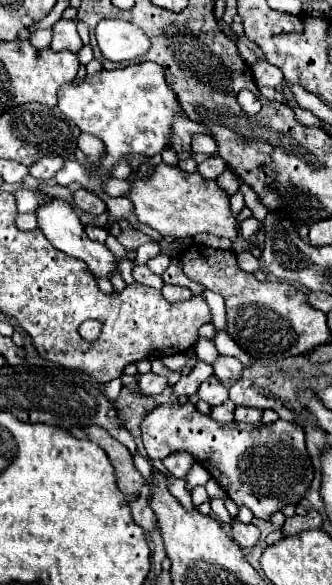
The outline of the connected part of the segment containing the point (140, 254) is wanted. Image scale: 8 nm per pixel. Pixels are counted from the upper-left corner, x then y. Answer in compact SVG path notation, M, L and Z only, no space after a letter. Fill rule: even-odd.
M146 242L146 244L142 244L142 246L136 250L134 266L142 266L142 264L146 264L150 258L158 256L160 252L162 252L162 248L160 248L158 244L154 244L154 242Z

